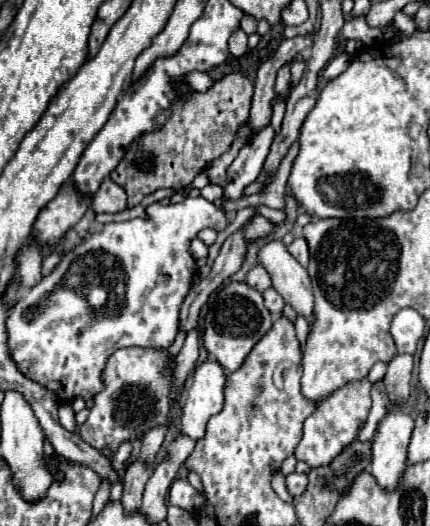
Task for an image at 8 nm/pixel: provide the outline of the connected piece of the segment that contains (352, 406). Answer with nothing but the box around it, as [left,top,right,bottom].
[296,379,372,467]

